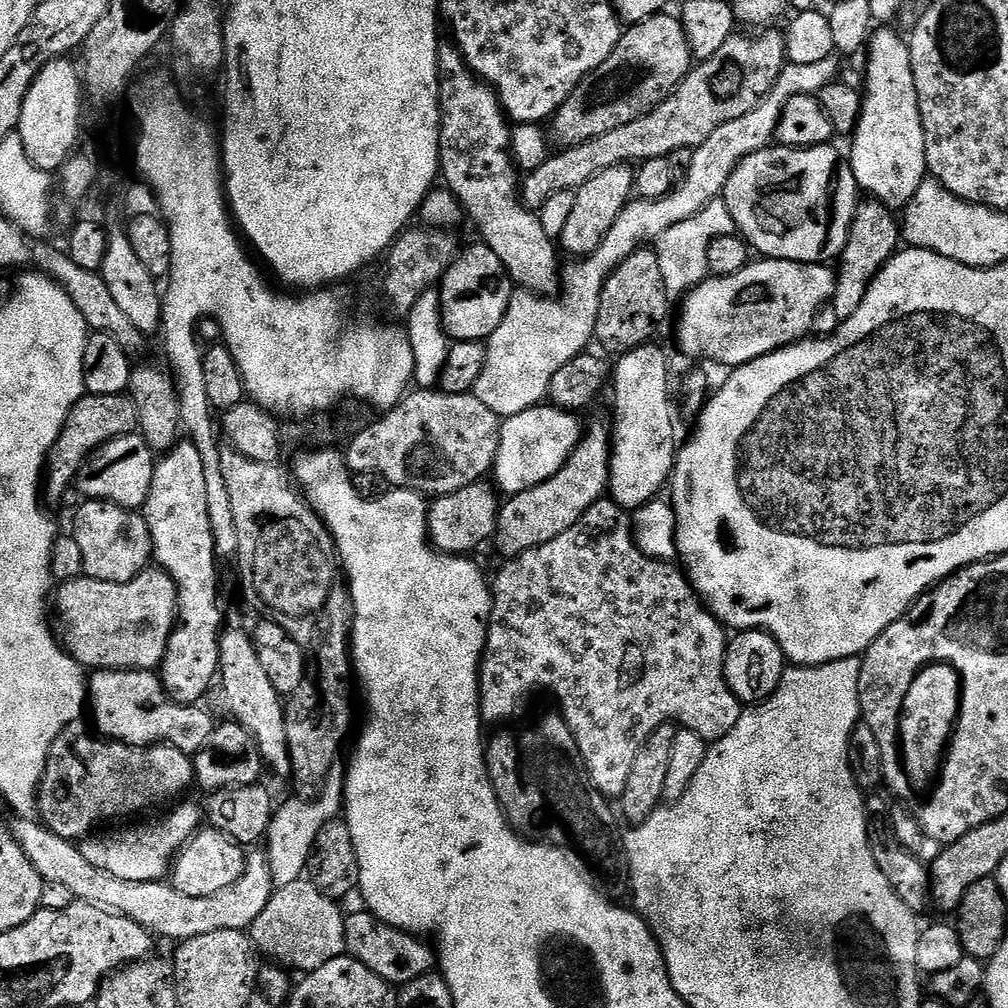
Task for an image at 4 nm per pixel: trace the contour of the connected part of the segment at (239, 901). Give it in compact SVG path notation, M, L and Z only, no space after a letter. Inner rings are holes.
M32 818L17 820L20 821L14 824L16 841L45 882L58 882L67 886L79 903L98 906L107 912L130 918L156 938L165 936L168 940L183 942L198 938L198 934L214 934L214 930L243 932L251 929L258 914L266 910L266 902L270 902L274 891L272 871L263 851L253 856L251 853L247 857L242 878L238 878L234 886L206 898L190 898L168 882L126 882L122 878L114 878L114 874L98 870L98 866L90 866L73 841L54 834L43 823L35 819L32 821Z

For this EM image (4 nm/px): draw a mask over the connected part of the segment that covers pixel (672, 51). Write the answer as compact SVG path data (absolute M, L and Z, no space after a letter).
M668 15L648 16L621 35L610 58L590 73L551 117L550 140L553 145L560 144L556 146L561 149L573 148L585 144L590 138L598 138L598 134L618 130L618 126L650 115L676 91L692 71L694 57L679 19Z

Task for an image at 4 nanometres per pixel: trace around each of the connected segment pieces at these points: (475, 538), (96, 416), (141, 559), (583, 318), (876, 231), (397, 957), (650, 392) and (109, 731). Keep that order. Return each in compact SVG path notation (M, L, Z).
M476 480L454 494L437 496L426 512L426 536L441 554L472 554L475 548L496 535L496 518L502 507L502 496L495 483Z
M98 394L81 396L72 413L66 418L60 436L54 442L54 446L48 452L46 461L46 496L56 500L67 488L73 487L74 481L80 468L88 457L104 444L109 444L119 436L130 436L137 431L136 407L131 396L125 394Z
M85 499L76 512L74 535L82 550L84 575L102 582L130 582L149 567L152 555L152 539L148 533L148 521L139 511L119 508L101 500Z
M827 56L822 58L822 62L785 63L770 94L766 94L766 98L762 98L762 102L758 102L750 114L734 118L734 122L726 122L726 126L718 126L718 130L714 130L714 134L710 134L702 146L694 149L689 173L669 196L663 196L660 200L629 200L622 214L618 214L618 222L610 226L610 234L602 238L596 250L575 262L568 262L572 264L563 265L558 299L537 296L535 292L513 291L502 322L498 322L486 341L484 365L480 368L474 389L478 402L482 402L482 406L490 406L490 410L501 418L522 414L522 410L543 405L550 378L554 378L555 372L562 370L566 362L581 355L588 343L593 343L598 322L598 302L613 270L630 258L630 254L651 245L666 230L677 226L678 222L693 218L710 201L719 197L740 161L773 143L778 118L786 102L795 96L816 96L827 84L837 79L834 61L832 56Z
M871 198L860 202L856 208L856 213L853 216L852 225L849 228L848 241L845 248L840 252L838 264L840 268L835 269L836 274L836 289L832 294L830 305L840 322L846 321L854 314L854 310L858 310L858 306L862 306L862 298L866 298L866 290L872 285L872 279L883 270L885 264L896 255L902 244L902 228L894 217L893 209L887 208L885 204L879 200Z
M361 910L351 916L345 915L344 929L346 938L344 947L347 955L352 956L362 966L370 966L378 978L385 980L390 986L399 986L406 982L414 982L414 978L422 978L422 974L433 971L434 952L423 944L419 935L404 932L401 928L382 922L372 912Z
M649 342L638 346L634 350L623 353L619 357L620 360L610 372L610 392L612 388L612 400L616 403L616 421L610 424L610 451L608 453L608 492L610 498L619 508L625 510L635 510L642 507L646 503L657 499L661 495L660 491L665 491L666 485L669 483L672 470L676 466L676 457L678 455L678 443L676 444L676 428L672 425L672 412L674 416L674 404L668 401L668 360L664 357L664 352L660 348L655 348L655 343Z
M102 668L91 673L88 680L90 716L101 737L118 740L135 748L153 744L173 744L178 750L195 754L206 746L214 724L200 706L176 704L168 696L161 677L155 671L140 672L136 668Z

